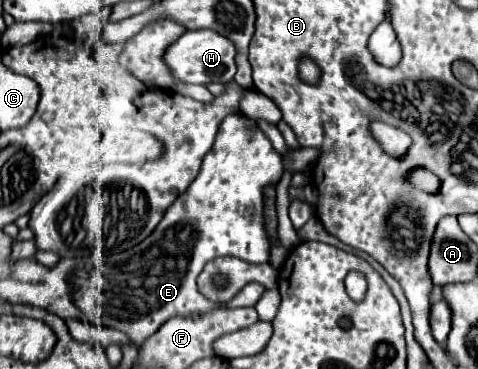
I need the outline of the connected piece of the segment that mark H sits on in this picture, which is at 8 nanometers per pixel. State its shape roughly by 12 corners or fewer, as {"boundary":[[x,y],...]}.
{"boundary":[[187,30],[165,52],[185,84],[227,84],[237,72],[233,42]]}

